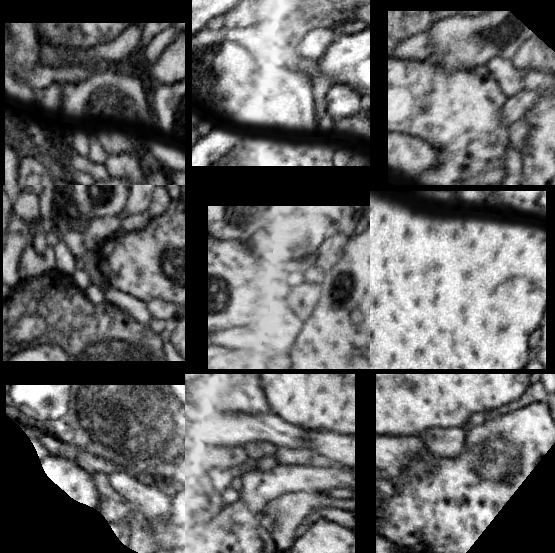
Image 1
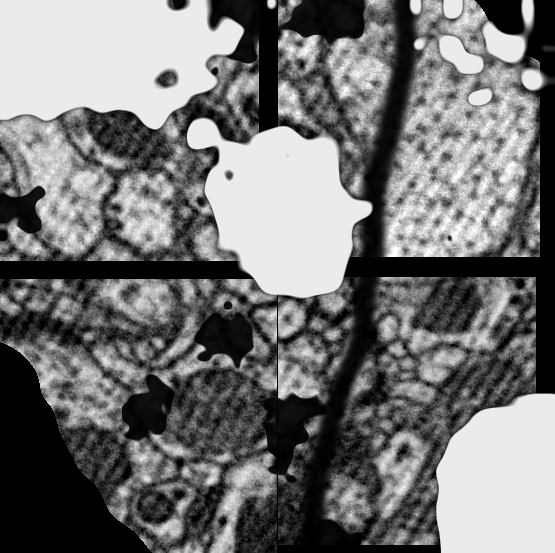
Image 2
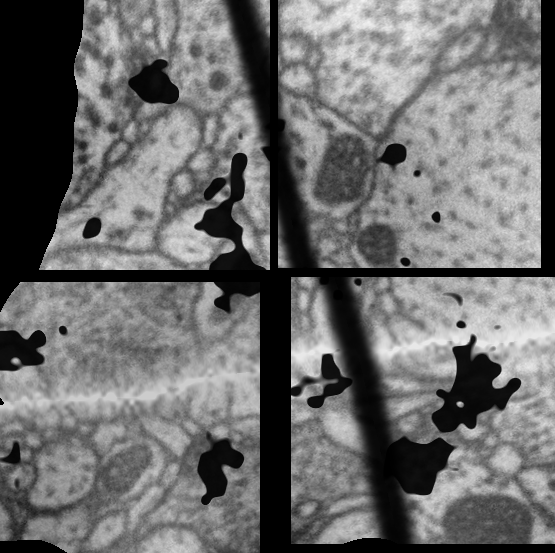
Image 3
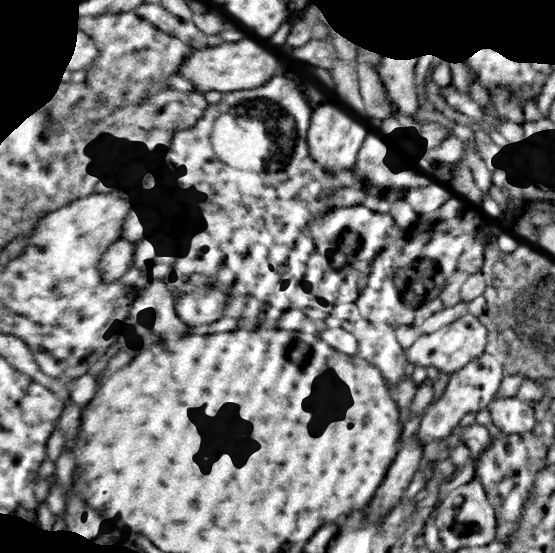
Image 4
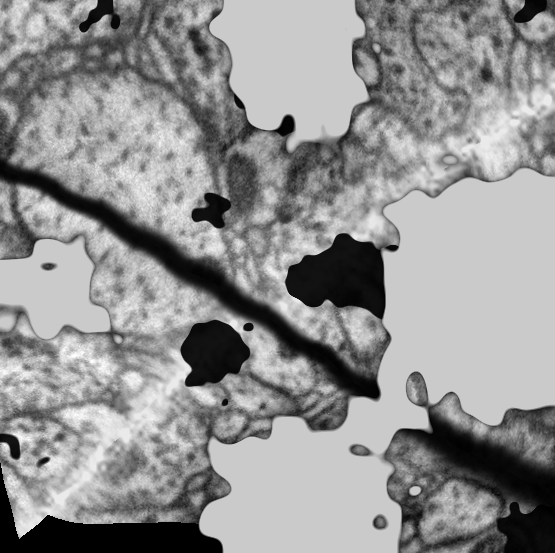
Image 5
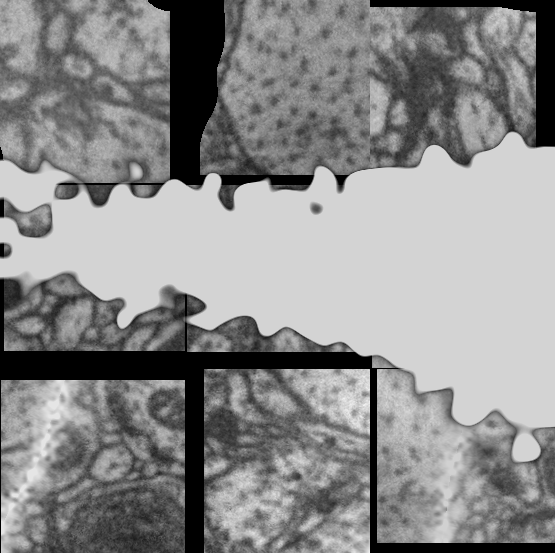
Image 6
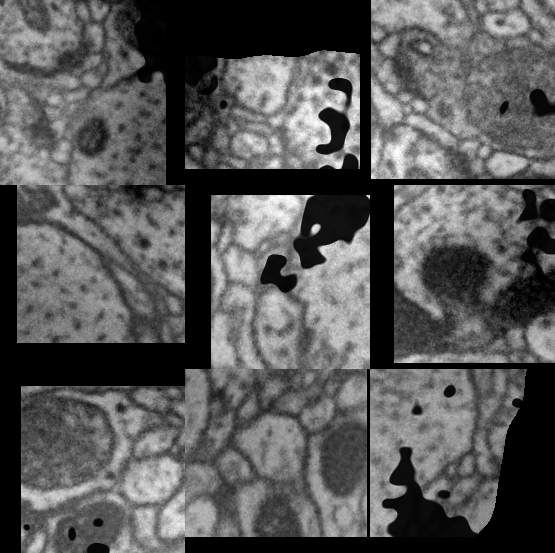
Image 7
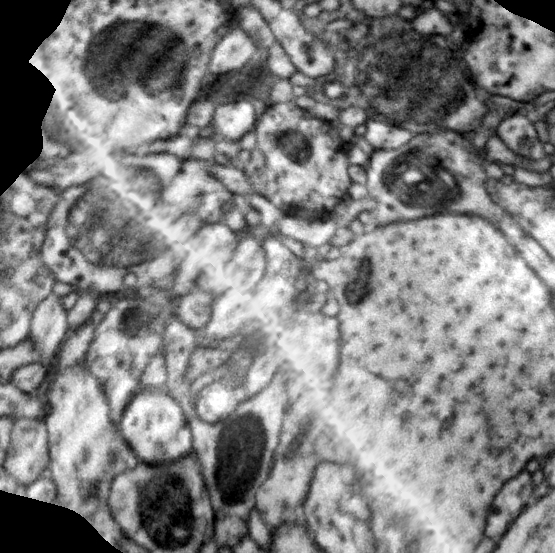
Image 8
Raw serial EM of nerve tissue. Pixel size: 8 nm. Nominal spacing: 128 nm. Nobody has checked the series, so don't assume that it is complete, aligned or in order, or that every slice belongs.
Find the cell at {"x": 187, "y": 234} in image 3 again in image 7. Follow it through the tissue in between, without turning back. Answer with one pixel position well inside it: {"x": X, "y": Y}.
{"x": 152, "y": 480}

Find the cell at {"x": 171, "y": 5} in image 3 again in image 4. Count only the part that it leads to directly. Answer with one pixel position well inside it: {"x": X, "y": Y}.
{"x": 159, "y": 16}

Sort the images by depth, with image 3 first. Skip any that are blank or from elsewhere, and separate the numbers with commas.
3, 5, 4, 1, 6, 7, 8, 2

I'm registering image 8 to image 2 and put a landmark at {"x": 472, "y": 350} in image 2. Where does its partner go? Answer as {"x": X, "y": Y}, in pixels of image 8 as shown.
{"x": 418, "y": 131}

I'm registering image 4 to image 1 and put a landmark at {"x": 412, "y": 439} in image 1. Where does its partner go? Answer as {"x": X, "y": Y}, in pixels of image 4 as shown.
{"x": 341, "y": 534}

